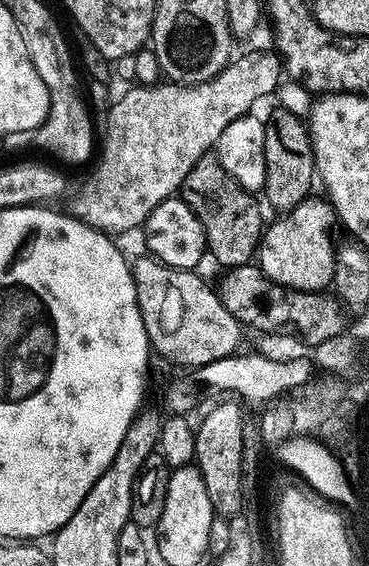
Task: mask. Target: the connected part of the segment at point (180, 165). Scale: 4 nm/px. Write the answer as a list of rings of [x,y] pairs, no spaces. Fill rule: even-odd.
[[[252,49],[249,53],[244,53],[229,61],[227,67],[219,73],[214,79],[203,81],[197,85],[182,85],[179,83],[157,83],[154,85],[137,84],[136,89],[128,89],[112,106],[108,109],[108,122],[104,125],[104,146],[99,146],[98,157],[100,153],[100,162],[96,165],[96,170],[88,177],[88,182],[77,191],[72,197],[71,216],[78,218],[82,223],[86,223],[90,227],[94,227],[100,233],[109,235],[117,235],[116,233],[128,233],[131,229],[139,230],[143,226],[144,220],[150,215],[150,211],[154,211],[154,207],[158,207],[158,203],[162,203],[167,197],[173,196],[179,190],[180,184],[186,179],[186,175],[190,175],[190,171],[198,163],[198,159],[202,159],[215,146],[216,141],[222,135],[222,131],[226,131],[226,127],[230,127],[230,123],[234,123],[234,119],[251,114],[252,109],[256,105],[256,101],[260,101],[263,97],[270,98],[277,92],[277,86],[282,81],[282,58],[276,51],[268,49]]]

